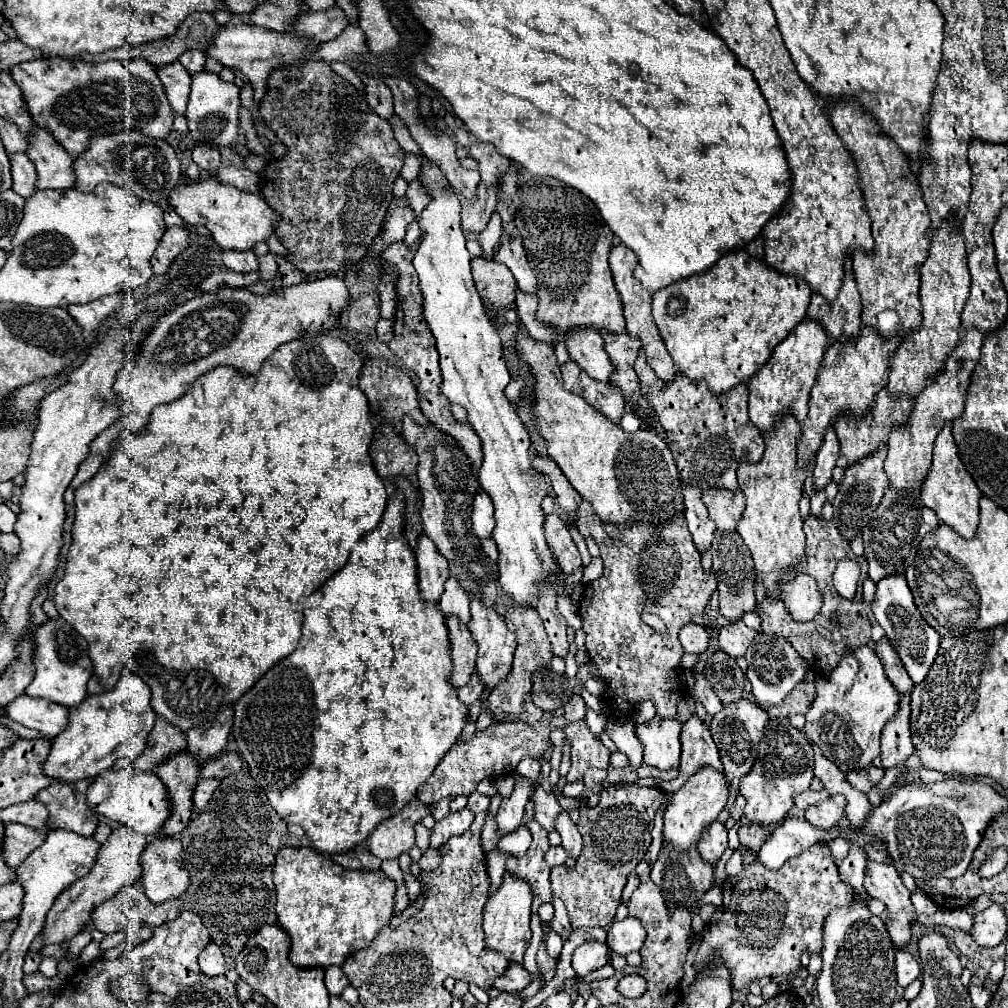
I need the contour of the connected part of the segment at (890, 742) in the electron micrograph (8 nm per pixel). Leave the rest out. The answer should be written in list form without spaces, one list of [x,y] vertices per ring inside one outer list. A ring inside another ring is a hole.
[[[910,692],[900,694],[900,708],[882,730],[882,768],[892,768],[914,752],[910,738]]]

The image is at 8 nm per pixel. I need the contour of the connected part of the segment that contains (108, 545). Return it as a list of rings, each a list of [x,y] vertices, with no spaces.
[[[312,334],[312,336],[304,336],[304,338],[296,338],[292,342],[286,342],[282,344],[270,358],[266,358],[262,362],[262,370],[254,376],[242,376],[240,372],[236,372],[234,368],[214,368],[210,372],[206,372],[202,378],[198,378],[198,382],[192,382],[190,390],[186,390],[186,394],[182,398],[178,398],[176,402],[172,404],[160,404],[154,408],[152,416],[150,416],[150,424],[148,428],[142,432],[142,434],[130,434],[130,431],[123,432],[110,456],[102,462],[100,470],[88,480],[84,482],[78,490],[76,490],[76,520],[74,520],[74,540],[72,540],[72,546],[70,546],[70,552],[68,552],[68,564],[66,564],[66,572],[64,572],[64,578],[56,584],[54,588],[54,604],[58,608],[58,614],[70,622],[74,626],[74,630],[88,642],[88,656],[94,664],[94,674],[98,676],[98,680],[102,682],[104,690],[112,690],[116,686],[116,682],[120,680],[120,676],[124,672],[134,672],[138,674],[152,690],[152,710],[156,712],[156,716],[164,718],[166,722],[170,722],[172,726],[180,728],[182,734],[186,734],[190,728],[202,728],[206,724],[210,724],[218,712],[218,706],[224,702],[224,704],[234,704],[242,694],[246,694],[276,662],[280,662],[282,658],[286,658],[296,646],[298,646],[298,640],[300,640],[300,630],[302,630],[302,622],[304,622],[304,614],[302,614],[302,606],[300,606],[300,598],[308,598],[312,592],[316,592],[334,572],[338,572],[348,556],[350,556],[350,550],[352,546],[370,530],[374,530],[384,514],[384,506],[386,506],[386,500],[388,500],[388,494],[386,494],[386,488],[384,488],[384,482],[382,478],[376,474],[374,466],[372,466],[372,460],[370,460],[370,454],[368,454],[368,448],[370,448],[370,442],[372,442],[372,436],[374,436],[374,424],[372,424],[372,416],[370,416],[370,406],[368,406],[368,400],[366,396],[362,394],[362,390],[358,388],[358,376],[360,376],[360,368],[362,368],[362,360],[360,356],[346,344],[342,342],[340,338],[332,338],[332,336],[326,336],[326,334]]]

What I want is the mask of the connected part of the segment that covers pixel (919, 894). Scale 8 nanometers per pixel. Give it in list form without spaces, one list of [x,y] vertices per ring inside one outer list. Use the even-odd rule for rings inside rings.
[[[916,889],[911,894],[911,901],[918,915],[932,915],[939,910],[939,906],[934,902],[934,900],[929,896],[926,896],[921,889]]]

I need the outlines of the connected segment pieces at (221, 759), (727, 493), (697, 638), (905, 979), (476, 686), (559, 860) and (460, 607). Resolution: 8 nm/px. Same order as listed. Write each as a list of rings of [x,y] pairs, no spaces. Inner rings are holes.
[[[228,752],[218,756],[216,760],[206,762],[202,768],[202,778],[226,778],[230,774],[236,774],[242,768],[242,760],[236,752]]]
[[[706,490],[702,494],[702,500],[710,512],[710,518],[716,522],[718,530],[724,532],[734,532],[736,522],[742,514],[742,490]]]
[[[688,624],[680,630],[680,644],[684,648],[684,652],[688,654],[700,654],[702,650],[706,650],[706,642],[708,642],[710,634],[706,634],[706,628],[700,624]]]
[[[898,950],[896,952],[896,978],[898,978],[898,986],[908,988],[908,984],[912,980],[916,980],[918,976],[920,976],[918,960],[910,952]]]
[[[474,672],[472,678],[470,678],[470,682],[468,682],[466,686],[458,688],[458,698],[460,698],[466,706],[472,706],[476,700],[480,700],[482,690],[484,690],[484,684],[482,684],[482,680],[478,678],[478,674]]]
[[[558,846],[558,848],[550,848],[550,850],[544,854],[544,860],[546,860],[546,864],[548,864],[550,868],[564,864],[566,858],[568,858],[568,856],[566,856],[566,852],[562,850],[562,846]]]
[[[450,576],[444,584],[444,594],[440,596],[440,610],[450,616],[456,614],[462,622],[470,620],[470,596],[468,592],[458,584],[458,580],[454,576]]]

